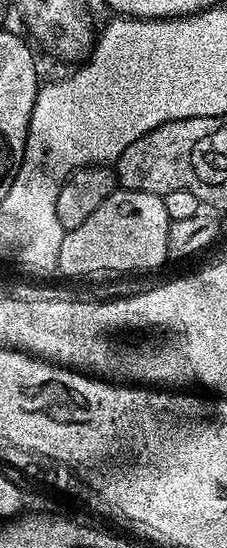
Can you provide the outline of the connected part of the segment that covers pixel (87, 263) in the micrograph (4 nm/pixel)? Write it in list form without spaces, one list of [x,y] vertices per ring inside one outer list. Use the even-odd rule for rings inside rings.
[[[117,190],[78,226],[78,230],[65,232],[62,238],[62,250],[58,250],[57,269],[68,276],[92,276],[95,272],[100,274],[119,274],[121,272],[152,272],[169,259],[168,235],[172,221],[166,214],[163,196],[154,194],[142,194],[141,192],[129,192]]]

